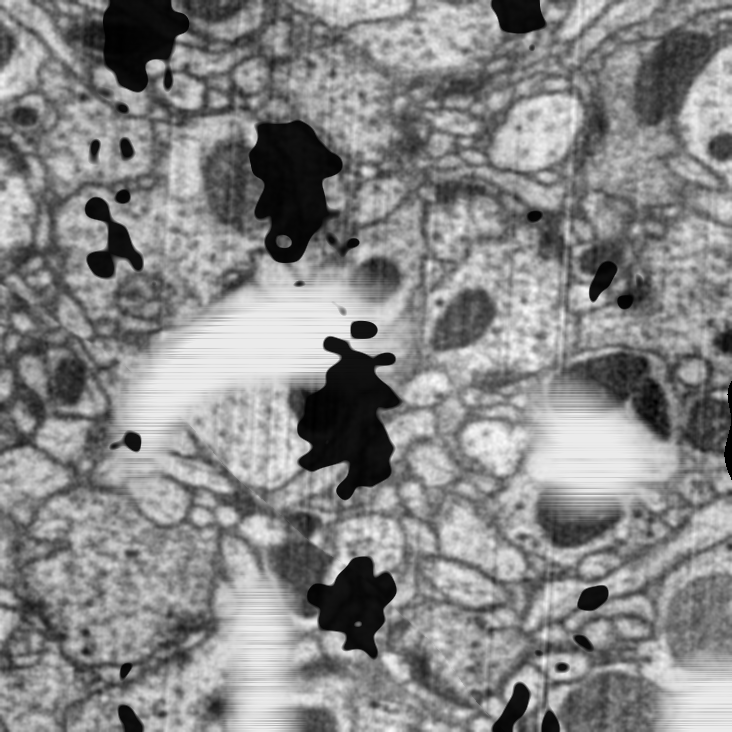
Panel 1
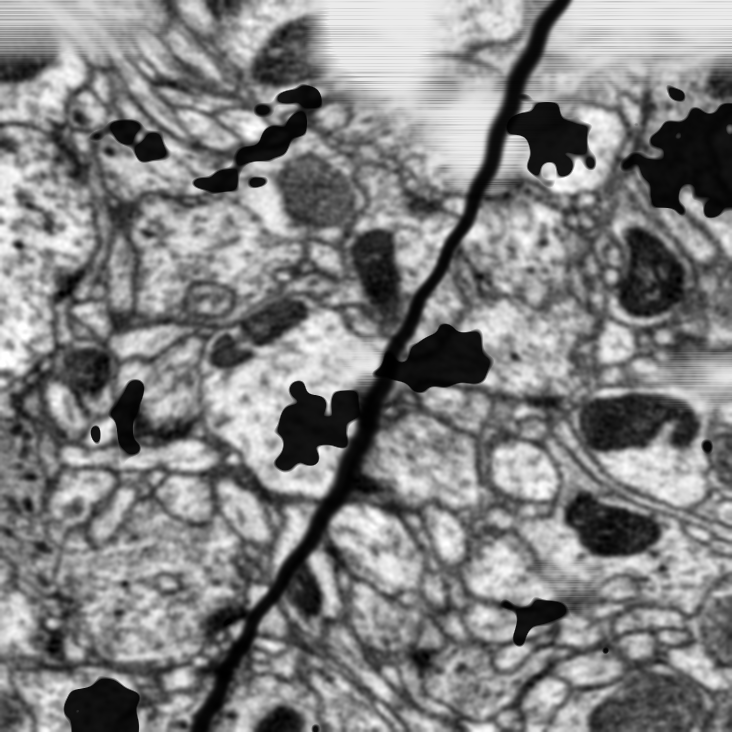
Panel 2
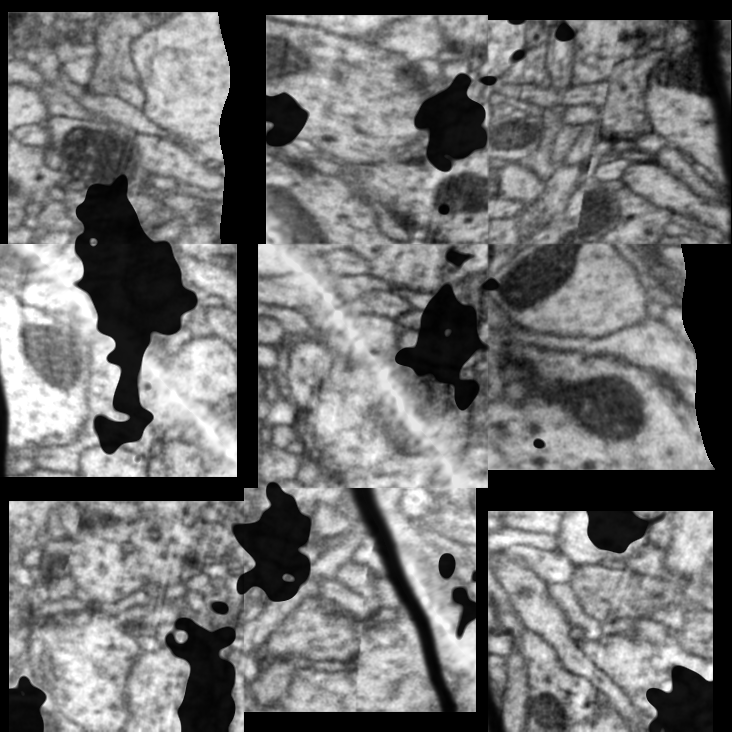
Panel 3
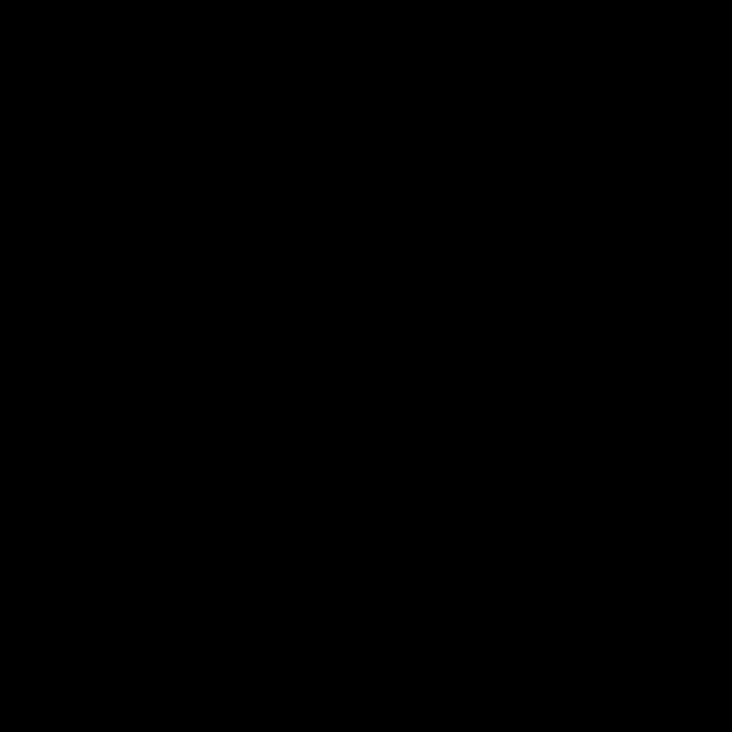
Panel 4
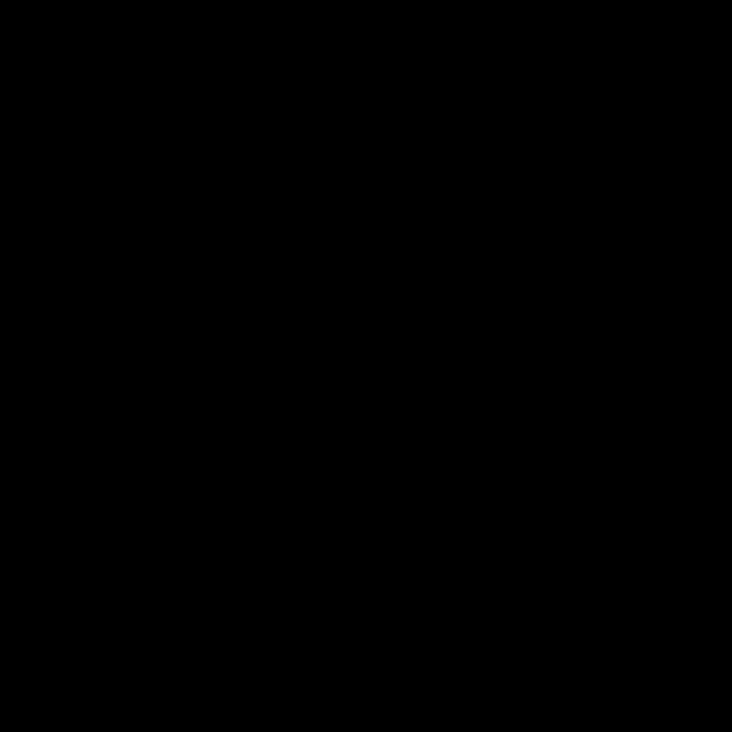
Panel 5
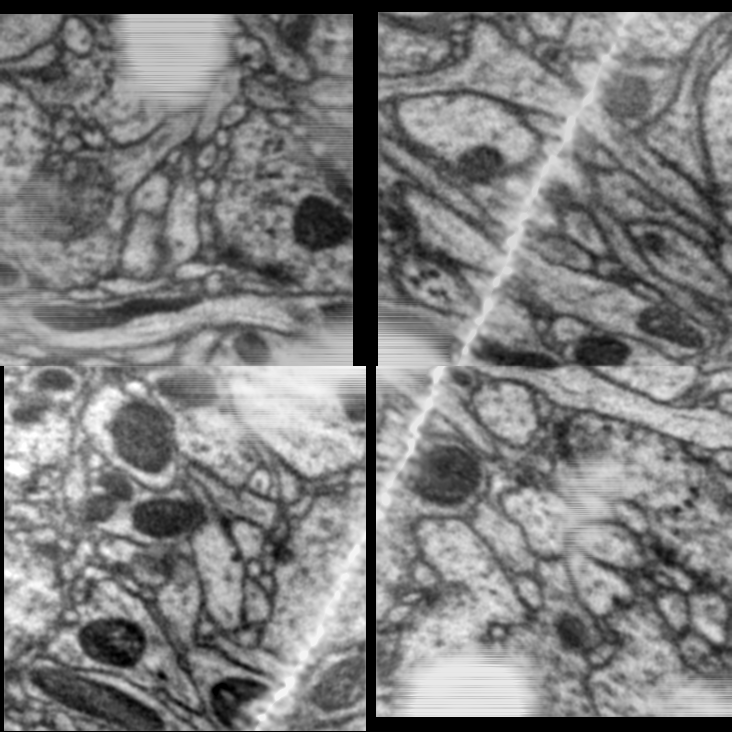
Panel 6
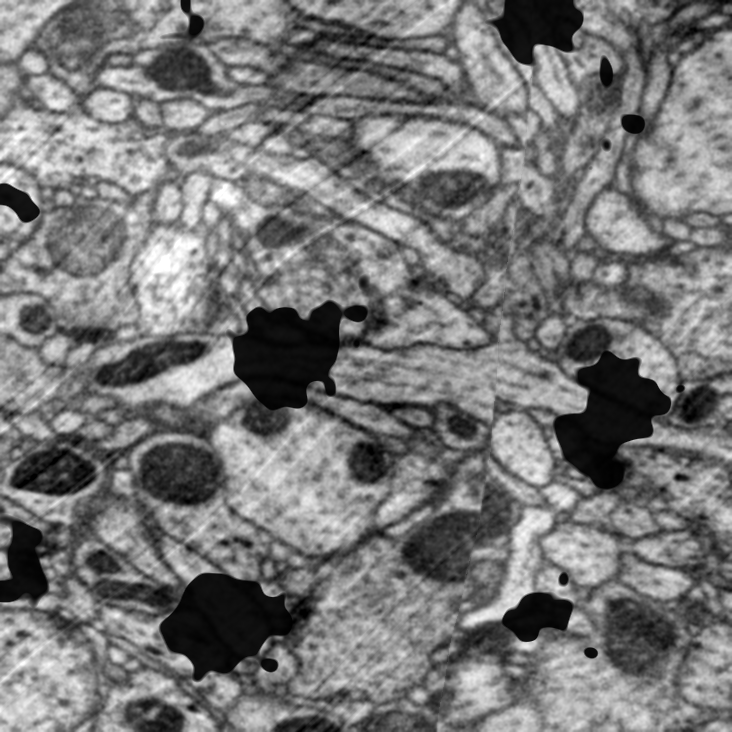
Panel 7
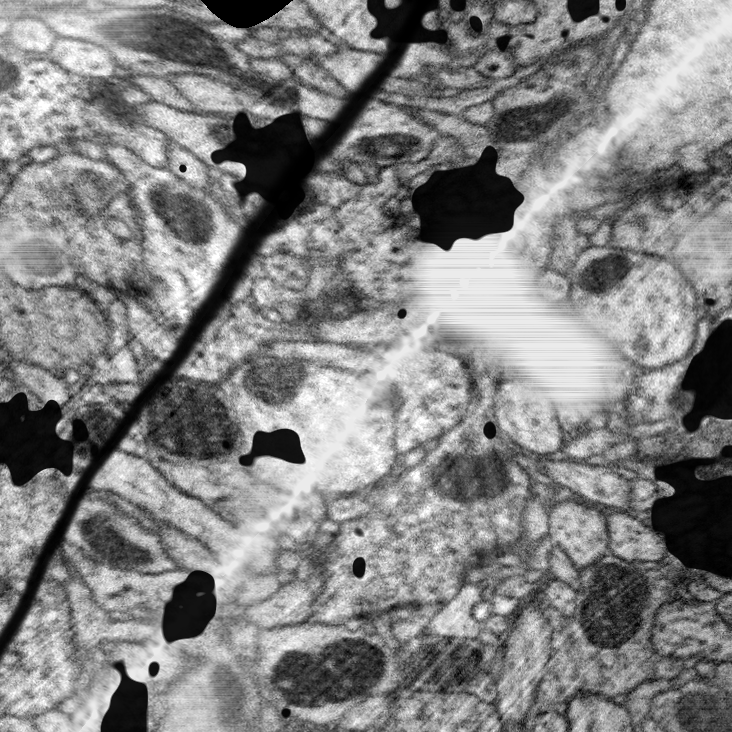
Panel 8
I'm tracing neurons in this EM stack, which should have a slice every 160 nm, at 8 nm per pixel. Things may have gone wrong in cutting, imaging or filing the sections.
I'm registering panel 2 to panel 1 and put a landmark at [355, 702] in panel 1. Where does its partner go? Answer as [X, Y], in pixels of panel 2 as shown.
[355, 706]

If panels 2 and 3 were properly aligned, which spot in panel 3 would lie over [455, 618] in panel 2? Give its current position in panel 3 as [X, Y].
[693, 577]

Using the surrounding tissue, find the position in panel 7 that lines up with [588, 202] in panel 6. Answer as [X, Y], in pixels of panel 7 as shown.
[567, 195]

